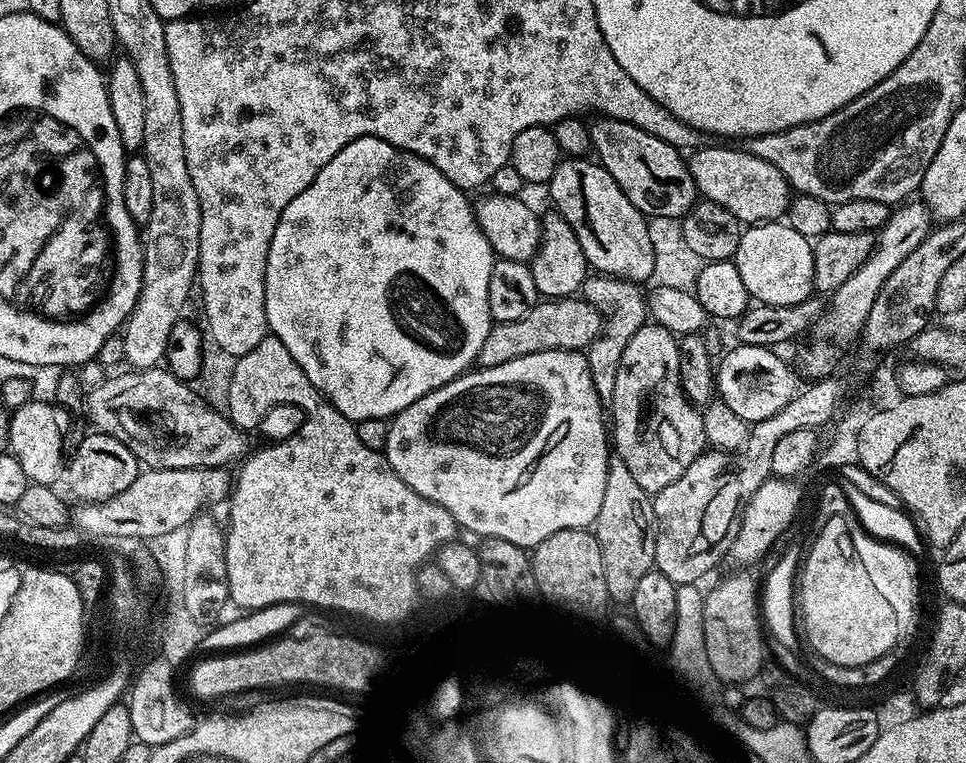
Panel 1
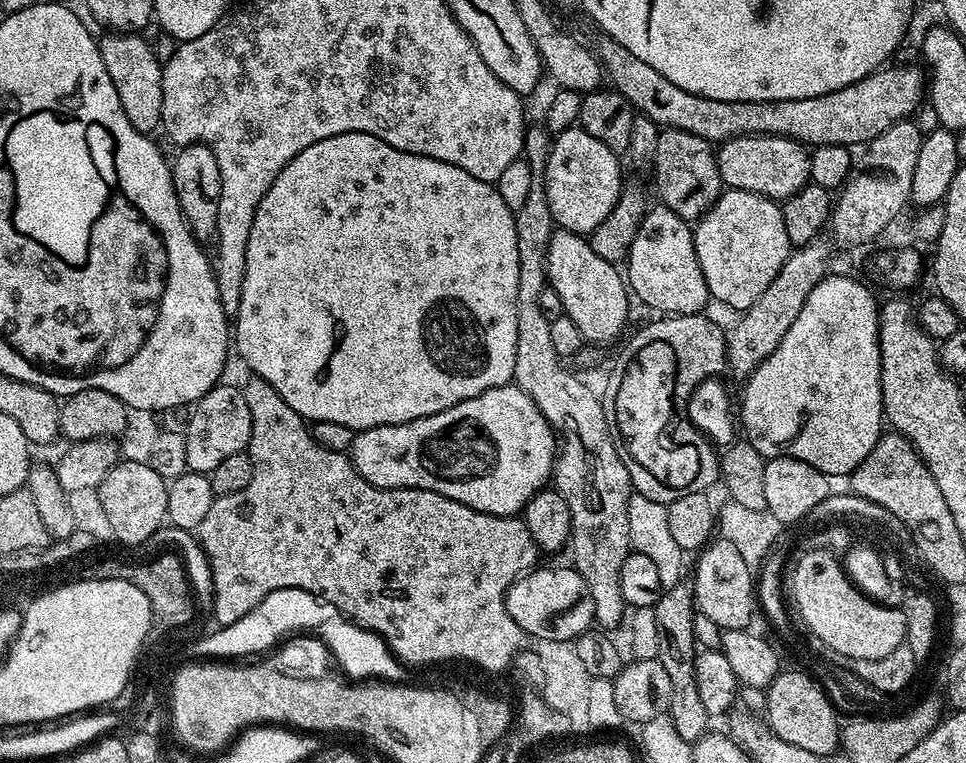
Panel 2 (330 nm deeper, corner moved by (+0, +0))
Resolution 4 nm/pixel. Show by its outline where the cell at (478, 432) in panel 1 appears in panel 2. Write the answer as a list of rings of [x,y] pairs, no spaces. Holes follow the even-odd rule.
[[[509,382],[497,388],[486,390],[469,400],[458,402],[438,414],[430,414],[426,418],[418,418],[405,424],[387,424],[386,426],[378,426],[377,428],[359,429],[352,443],[350,459],[352,465],[358,470],[358,474],[362,474],[362,478],[366,478],[366,482],[370,482],[379,488],[421,488],[422,490],[437,492],[451,500],[462,502],[479,512],[494,514],[495,516],[516,516],[523,513],[524,507],[530,502],[530,498],[534,498],[534,494],[538,494],[541,488],[545,487],[553,479],[557,451],[557,433],[553,432],[552,427],[548,425],[548,419],[544,417],[542,410],[538,410],[536,403],[522,389],[517,388],[514,383]]]

